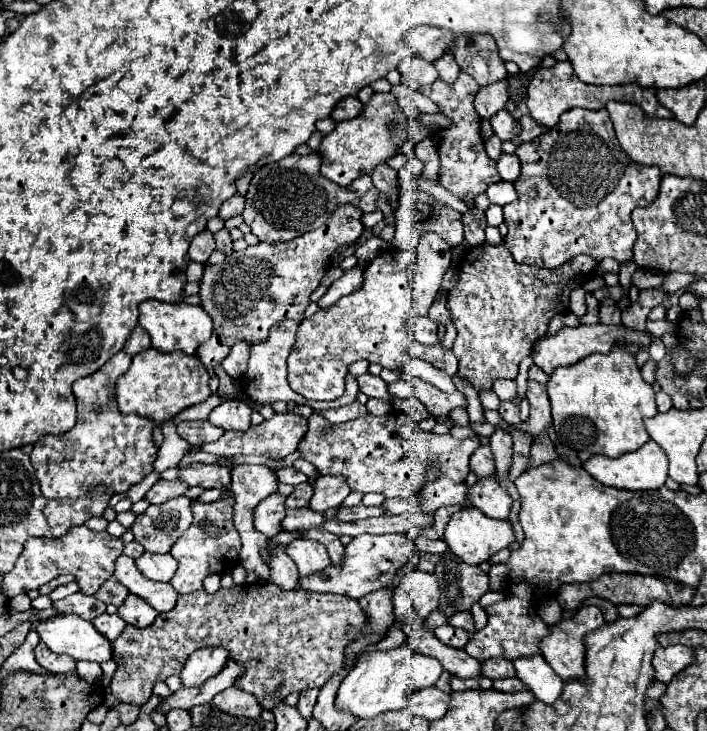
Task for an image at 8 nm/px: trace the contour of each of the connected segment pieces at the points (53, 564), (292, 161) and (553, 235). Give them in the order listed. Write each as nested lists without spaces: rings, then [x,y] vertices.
[[[86,525],[72,527],[64,537],[56,539],[44,539],[44,537],[32,537],[26,541],[22,555],[18,557],[16,567],[2,577],[2,595],[6,599],[12,599],[14,595],[28,593],[32,589],[40,589],[48,581],[56,579],[62,573],[72,573],[80,585],[80,589],[86,595],[94,595],[100,585],[114,573],[114,561],[122,555],[124,541],[118,537],[112,537],[108,531],[92,531]]]
[[[316,151],[308,155],[292,153],[278,163],[264,165],[254,175],[246,193],[246,207],[242,217],[260,241],[278,243],[318,229],[330,217],[330,213],[344,203],[352,203],[364,213],[372,213],[376,211],[376,197],[378,191],[370,175],[358,177],[350,187],[340,187],[320,175],[320,155]]]
[[[572,109],[560,117],[560,121],[534,141],[520,143],[516,147],[522,171],[514,181],[518,191],[516,203],[504,205],[504,221],[508,225],[508,235],[504,243],[514,255],[516,263],[536,265],[536,267],[560,267],[574,255],[586,253],[598,261],[612,257],[620,263],[632,259],[632,247],[636,241],[636,229],[632,225],[630,213],[636,207],[650,205],[658,197],[658,187],[662,173],[650,165],[634,163],[620,147],[610,115],[606,109]]]

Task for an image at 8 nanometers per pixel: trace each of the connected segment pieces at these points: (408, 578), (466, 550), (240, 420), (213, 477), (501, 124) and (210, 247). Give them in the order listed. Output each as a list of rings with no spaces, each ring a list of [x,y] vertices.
[[[420,569],[410,571],[402,578],[402,583],[394,591],[394,607],[402,609],[402,619],[410,619],[412,613],[428,617],[440,599],[440,589],[434,573],[424,573]]]
[[[462,507],[458,513],[454,513],[450,517],[450,521],[446,525],[446,531],[444,531],[444,539],[446,539],[448,547],[450,547],[450,551],[454,555],[458,555],[464,563],[480,565],[480,563],[488,561],[500,549],[504,549],[510,543],[514,543],[516,537],[514,537],[510,521],[490,519],[482,511],[478,511],[476,507]]]
[[[224,401],[210,413],[208,421],[212,425],[222,427],[224,431],[246,431],[250,427],[250,415],[252,415],[252,409],[246,403]]]
[[[190,463],[184,469],[178,469],[178,479],[188,485],[198,485],[202,489],[212,487],[228,487],[230,483],[230,469],[204,465],[204,463]]]
[[[500,111],[490,119],[494,133],[502,139],[502,141],[512,141],[520,135],[520,123],[508,113],[508,111]]]
[[[204,229],[202,233],[198,233],[194,239],[192,239],[192,243],[190,243],[190,249],[188,249],[188,257],[192,259],[192,261],[198,261],[198,263],[208,263],[208,257],[210,257],[210,253],[216,249],[216,245],[214,245],[214,235],[208,231],[208,229]]]

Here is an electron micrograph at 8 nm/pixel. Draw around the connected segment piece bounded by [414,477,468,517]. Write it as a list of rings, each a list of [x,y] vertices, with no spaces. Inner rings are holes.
[[[438,477],[434,483],[426,485],[414,495],[420,495],[420,507],[424,511],[430,511],[432,517],[442,505],[462,505],[466,501],[468,485],[466,483],[454,483],[448,477]]]

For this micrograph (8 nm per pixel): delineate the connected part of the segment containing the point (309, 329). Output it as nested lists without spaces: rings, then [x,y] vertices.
[[[388,249],[370,261],[364,269],[364,283],[358,291],[340,297],[332,307],[320,309],[312,317],[304,319],[298,327],[296,343],[288,355],[288,383],[290,387],[314,401],[334,401],[342,397],[345,391],[345,377],[348,365],[358,359],[366,359],[370,363],[380,363],[386,369],[398,369],[410,361],[410,345],[412,333],[408,329],[408,319],[412,315],[412,267],[416,263],[416,253]]]

